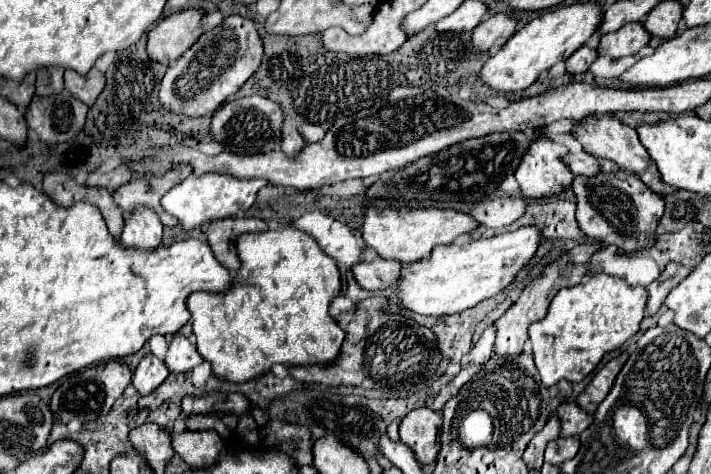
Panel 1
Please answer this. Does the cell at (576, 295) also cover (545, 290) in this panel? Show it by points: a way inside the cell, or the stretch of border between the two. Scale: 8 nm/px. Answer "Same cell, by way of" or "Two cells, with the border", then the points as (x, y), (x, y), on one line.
Two cells, with the border (529, 346), (529, 326), (539, 320), (543, 320), (547, 316), (549, 306), (557, 292), (561, 288), (577, 286), (592, 272)

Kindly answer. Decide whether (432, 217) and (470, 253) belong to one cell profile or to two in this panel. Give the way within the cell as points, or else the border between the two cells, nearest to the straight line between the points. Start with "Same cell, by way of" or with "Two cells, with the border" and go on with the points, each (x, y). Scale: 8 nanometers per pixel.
Two cells, with the border (402, 264), (412, 264), (414, 261), (424, 260), (430, 256), (433, 248), (453, 243)

